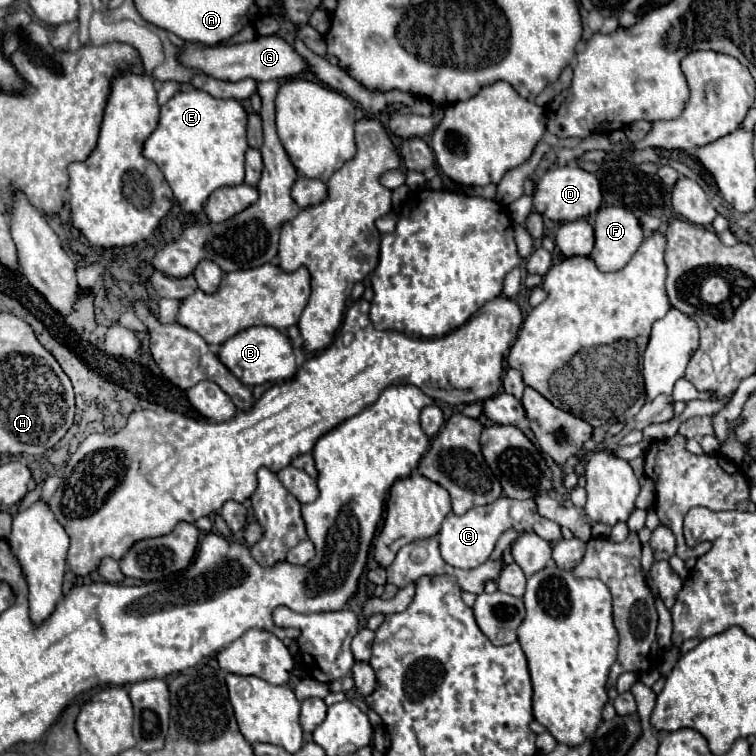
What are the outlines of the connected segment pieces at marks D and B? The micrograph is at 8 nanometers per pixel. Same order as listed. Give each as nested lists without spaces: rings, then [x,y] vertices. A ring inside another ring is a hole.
[[[577,165],[553,167],[545,171],[545,175],[537,179],[533,191],[533,209],[539,211],[543,217],[549,217],[551,221],[575,221],[589,217],[601,207],[601,203],[603,203],[603,195],[597,177],[593,173],[579,169]]]
[[[249,327],[235,337],[227,339],[219,349],[219,359],[227,365],[227,369],[245,385],[263,385],[289,381],[295,377],[297,363],[295,351],[289,337],[273,327]]]

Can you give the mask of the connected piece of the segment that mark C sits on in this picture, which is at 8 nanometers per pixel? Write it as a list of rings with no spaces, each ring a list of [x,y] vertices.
[[[499,497],[499,499],[495,499],[495,503],[469,509],[465,515],[449,513],[443,521],[441,531],[439,531],[441,555],[453,567],[473,569],[473,567],[477,567],[477,565],[481,565],[489,559],[489,555],[495,549],[499,537],[507,529],[515,529],[517,533],[533,531],[547,541],[559,541],[561,539],[561,527],[555,521],[541,517],[537,513],[537,505],[535,505],[533,499],[517,501],[517,499],[509,499],[509,497]]]

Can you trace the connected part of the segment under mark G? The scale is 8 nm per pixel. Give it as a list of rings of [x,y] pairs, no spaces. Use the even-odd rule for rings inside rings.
[[[257,37],[247,43],[229,45],[229,47],[183,47],[181,63],[195,67],[201,73],[207,73],[215,79],[223,81],[241,81],[241,79],[255,79],[255,81],[271,81],[271,79],[291,79],[303,71],[309,71],[307,61],[281,37]]]

